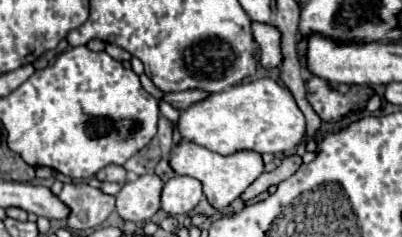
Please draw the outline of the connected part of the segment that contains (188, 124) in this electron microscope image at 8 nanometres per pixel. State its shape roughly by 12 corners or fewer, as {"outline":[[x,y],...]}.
{"outline":[[240,83],[184,109],[184,141],[220,155],[290,155],[306,135],[292,93]]}

